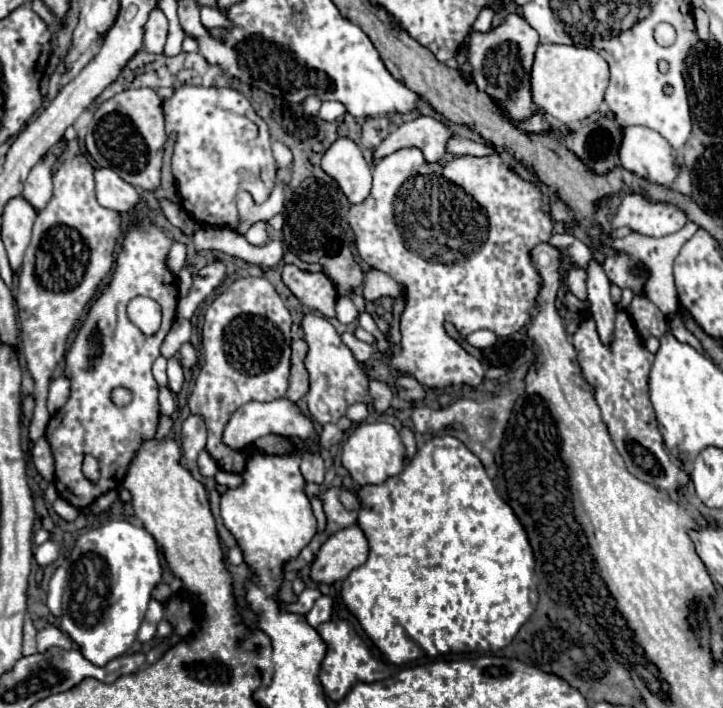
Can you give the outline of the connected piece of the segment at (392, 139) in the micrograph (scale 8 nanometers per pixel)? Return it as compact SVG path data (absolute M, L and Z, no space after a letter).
M415 117L397 125L385 141L373 151L375 159L381 159L389 153L395 153L403 147L419 147L429 163L437 163L447 153L447 141L453 137L453 131L447 123L435 117Z

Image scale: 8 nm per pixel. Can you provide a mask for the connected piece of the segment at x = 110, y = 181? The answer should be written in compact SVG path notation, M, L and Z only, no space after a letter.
M95 169L95 185L97 185L97 199L103 207L129 215L137 211L141 195L133 185L125 183L115 171Z

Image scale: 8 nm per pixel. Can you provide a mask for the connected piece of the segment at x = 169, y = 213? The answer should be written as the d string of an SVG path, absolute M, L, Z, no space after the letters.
M161 201L161 209L163 209L165 217L169 219L169 223L173 223L179 229L183 227L183 223L185 223L185 211L179 205L169 203L169 201Z

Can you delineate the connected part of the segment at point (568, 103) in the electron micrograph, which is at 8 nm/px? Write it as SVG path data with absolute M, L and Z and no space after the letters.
M539 45L535 51L535 59L531 67L531 97L535 105L549 117L551 125L557 129L575 130L583 127L585 121L594 119L603 103L607 83L609 83L609 65L593 49L575 47L575 45Z

